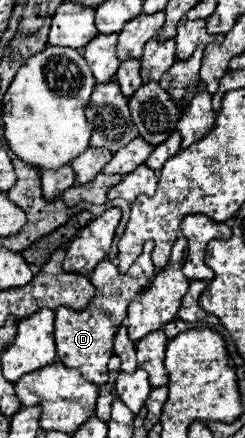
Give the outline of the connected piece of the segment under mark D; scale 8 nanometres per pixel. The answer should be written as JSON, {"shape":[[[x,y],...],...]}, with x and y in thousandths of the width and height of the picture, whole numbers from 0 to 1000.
{"shape":[[[612,571],[580,575],[563,598],[580,594],[580,616],[563,626],[490,626],[482,607],[457,603],[449,594],[416,594],[400,612],[384,612],[367,639],[392,658],[384,680],[367,694],[335,708],[302,703],[237,703],[229,708],[229,804],[237,817],[261,836],[278,840],[318,840],[343,858],[343,868],[367,868],[384,877],[424,877],[441,872],[441,817],[457,813],[457,776],[514,726],[514,703],[539,685],[555,685],[580,662],[620,644],[629,635],[629,603],[612,594]]]}

